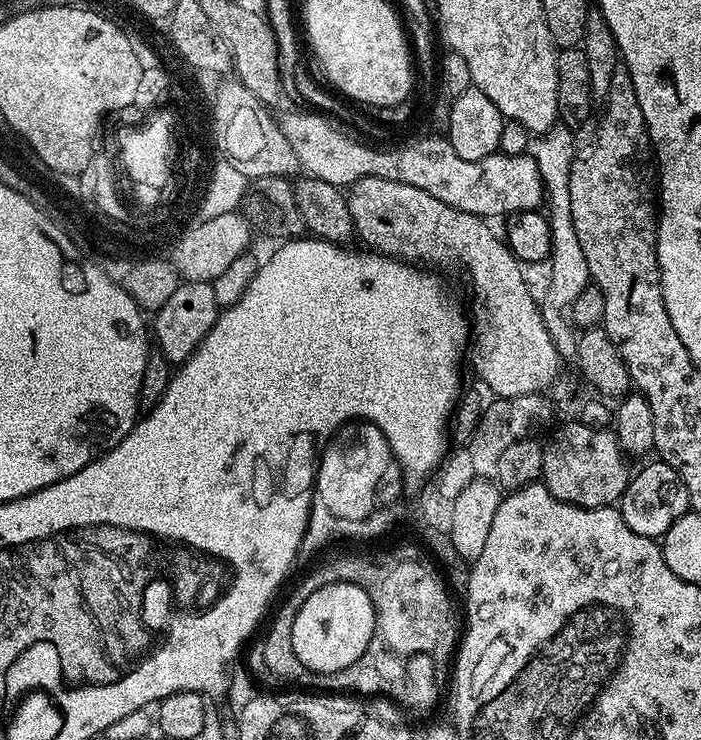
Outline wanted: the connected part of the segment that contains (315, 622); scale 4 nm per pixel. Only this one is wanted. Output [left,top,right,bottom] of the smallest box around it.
[292,582,376,674]

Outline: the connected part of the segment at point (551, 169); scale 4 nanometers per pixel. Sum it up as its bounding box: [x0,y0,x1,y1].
[528,123,592,358]

